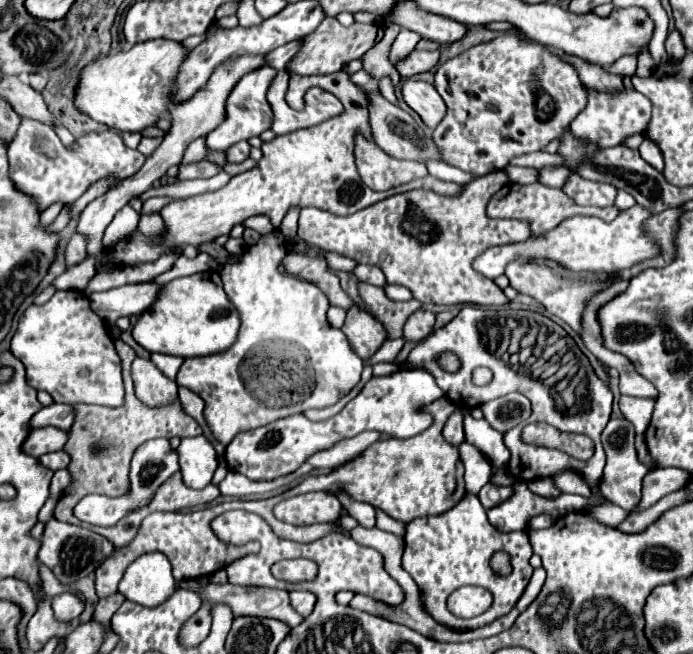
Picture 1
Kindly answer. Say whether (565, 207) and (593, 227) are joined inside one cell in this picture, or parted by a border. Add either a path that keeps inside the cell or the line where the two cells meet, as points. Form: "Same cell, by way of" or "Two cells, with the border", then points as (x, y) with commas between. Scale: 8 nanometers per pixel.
Two cells, with the border (531, 236), (543, 236), (545, 233), (556, 228), (561, 221), (575, 215), (598, 217), (610, 223), (616, 219), (619, 211)

